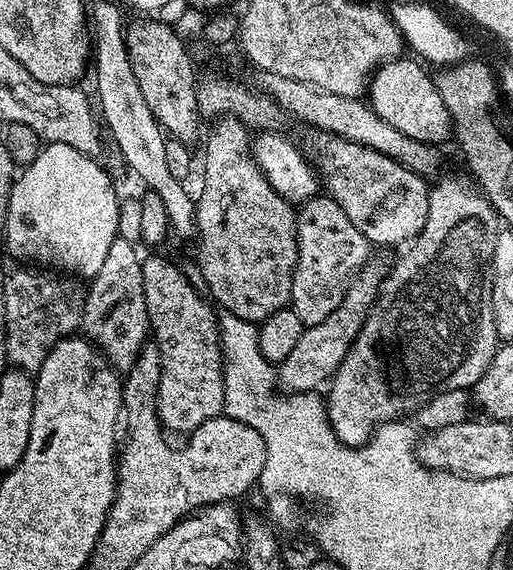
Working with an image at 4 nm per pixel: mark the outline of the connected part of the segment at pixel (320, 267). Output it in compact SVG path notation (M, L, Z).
M326 194L304 200L295 218L297 234L297 262L293 274L293 290L289 308L296 312L304 329L325 322L345 298L347 285L352 276L368 263L367 255L373 252L365 234L353 226L337 206L337 202Z

